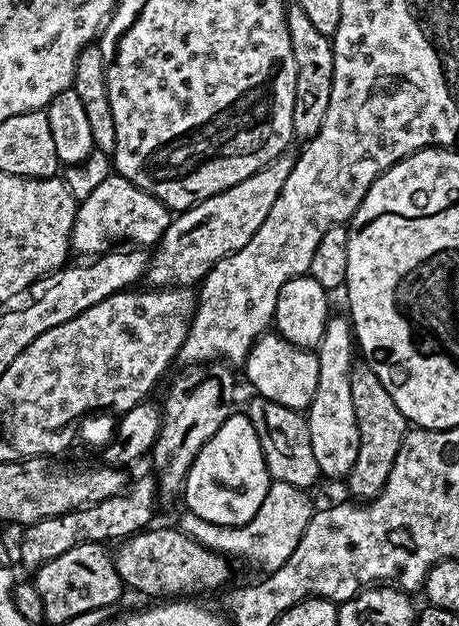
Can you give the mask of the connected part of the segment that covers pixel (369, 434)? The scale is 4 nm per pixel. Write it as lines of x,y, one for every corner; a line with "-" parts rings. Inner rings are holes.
354,365
351,372
351,404
355,404
355,420
359,424
359,460
355,460
351,468
347,485
354,499
372,500
383,484
387,484
387,476
391,476
391,464
395,464
395,456
399,456
407,423
395,400
391,400
391,392
383,388
379,376
375,376
370,366

